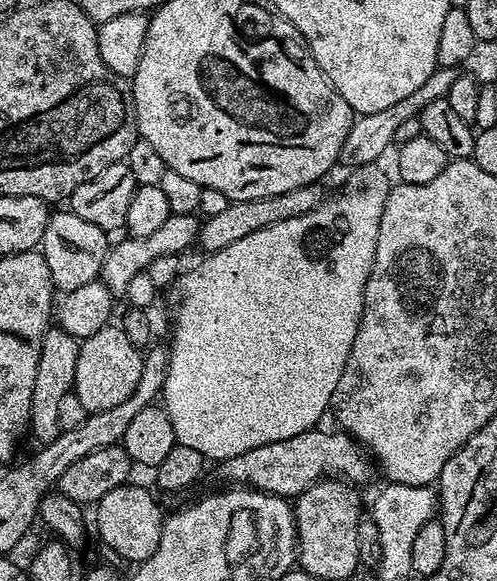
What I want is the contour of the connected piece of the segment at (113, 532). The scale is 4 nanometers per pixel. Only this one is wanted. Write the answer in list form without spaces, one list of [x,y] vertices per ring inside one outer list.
[[[126,484],[111,488],[107,496],[95,503],[97,510],[97,534],[105,541],[109,550],[114,550],[121,558],[126,558],[132,564],[140,564],[161,547],[161,527],[163,513],[161,506],[153,499],[152,489],[144,490],[141,486]]]

